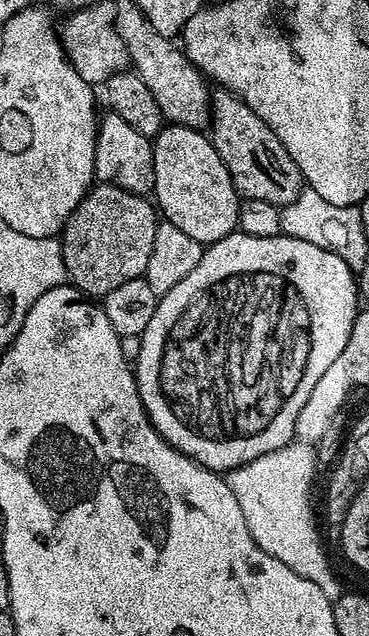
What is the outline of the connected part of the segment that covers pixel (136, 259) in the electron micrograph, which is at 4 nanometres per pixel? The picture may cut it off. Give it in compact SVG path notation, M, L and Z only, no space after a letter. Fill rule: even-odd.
M96 183L63 225L61 243L70 283L88 297L102 298L124 282L140 279L149 266L149 254L153 254L156 223L157 208L148 197L133 194L116 184Z

